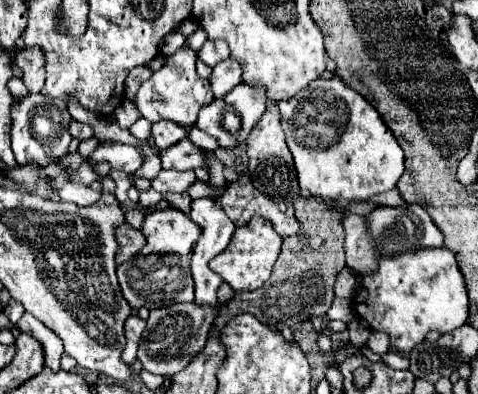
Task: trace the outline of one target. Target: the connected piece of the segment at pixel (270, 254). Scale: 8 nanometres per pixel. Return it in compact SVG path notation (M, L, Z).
M257 216L257 218L251 218L251 222L247 226L235 230L229 246L221 254L217 254L209 266L233 290L237 290L237 292L239 290L257 290L269 280L273 264L279 256L279 250L281 250L281 236L275 232L275 228L269 220Z

